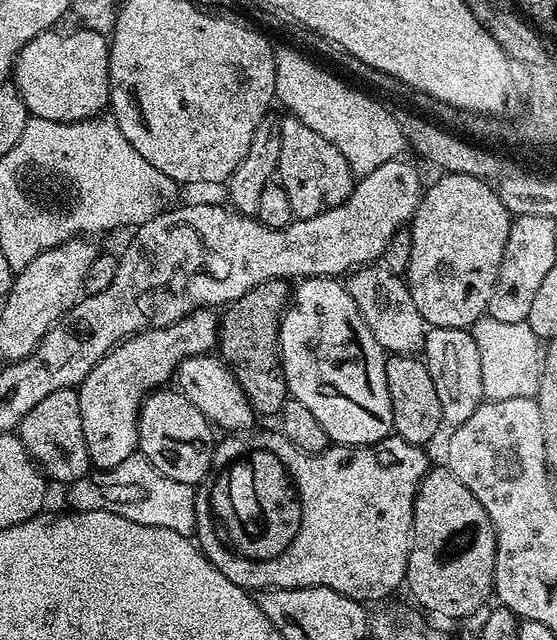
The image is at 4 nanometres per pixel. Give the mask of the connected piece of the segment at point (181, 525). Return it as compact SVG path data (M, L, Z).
M141 455L124 459L124 463L115 469L94 471L79 481L69 482L67 489L70 490L66 493L66 501L71 510L87 513L93 509L103 509L124 515L124 519L132 519L132 523L164 527L188 538L195 536L196 511L199 507L199 502L194 501L195 486L168 479L168 475L156 471L148 458Z

